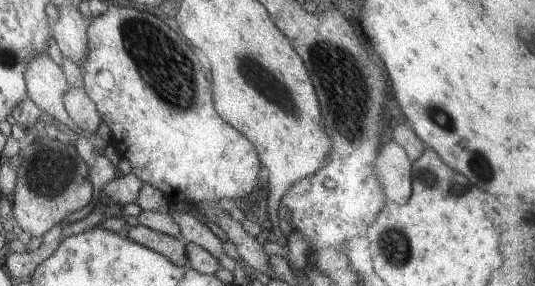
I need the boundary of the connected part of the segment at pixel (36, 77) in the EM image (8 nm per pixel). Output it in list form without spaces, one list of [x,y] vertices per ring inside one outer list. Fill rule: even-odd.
[[[38,55],[28,63],[24,76],[27,94],[36,106],[66,124],[70,130],[78,130],[65,107],[64,95],[71,87],[62,68],[50,56]]]

